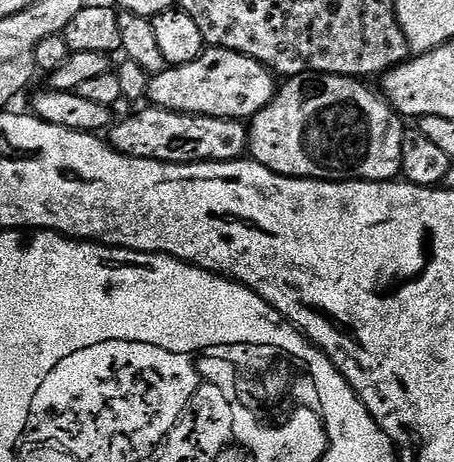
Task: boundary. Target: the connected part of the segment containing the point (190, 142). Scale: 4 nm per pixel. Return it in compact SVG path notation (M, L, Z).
M152 105L120 119L108 128L107 142L119 153L136 159L154 159L160 163L229 163L242 158L249 146L249 132L239 119L188 115Z

